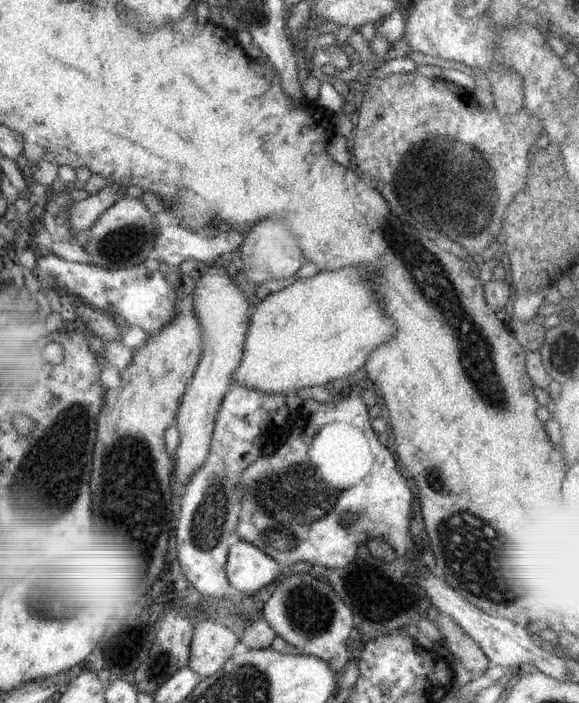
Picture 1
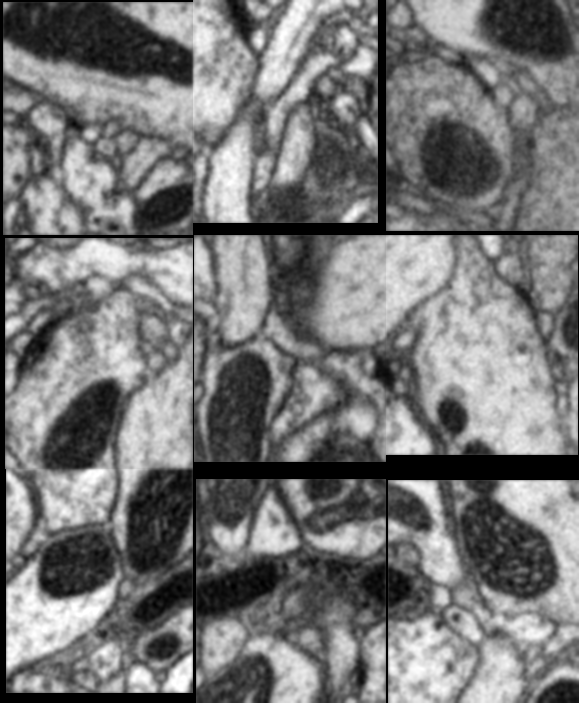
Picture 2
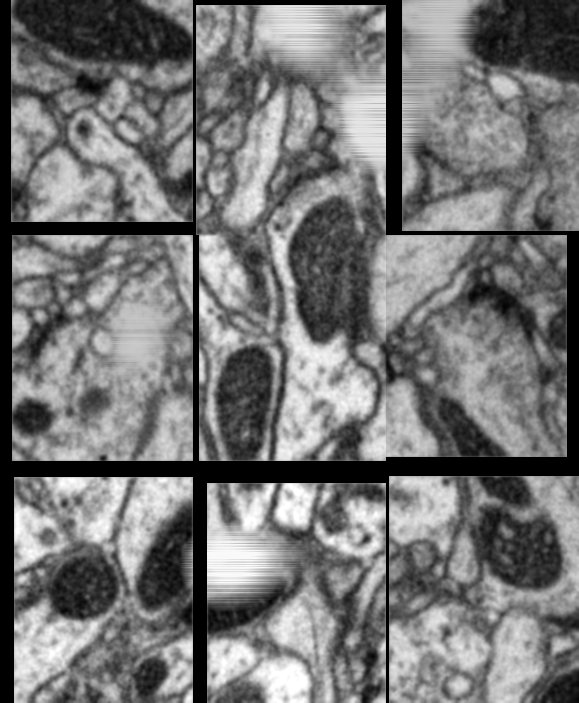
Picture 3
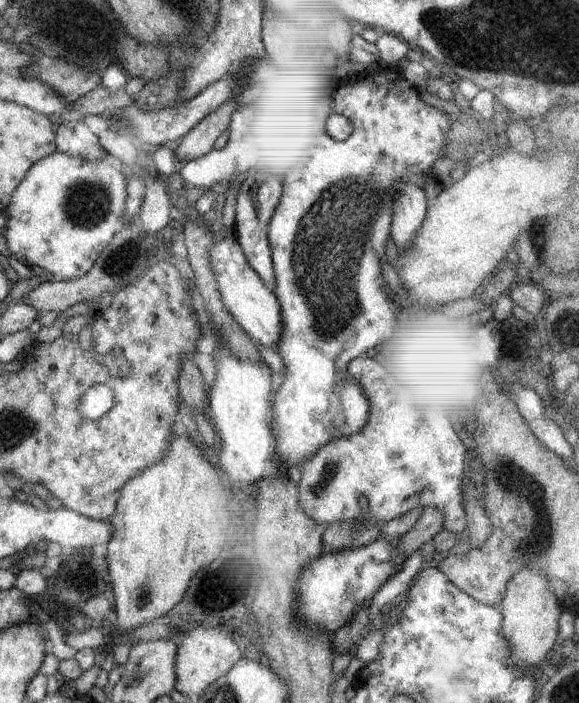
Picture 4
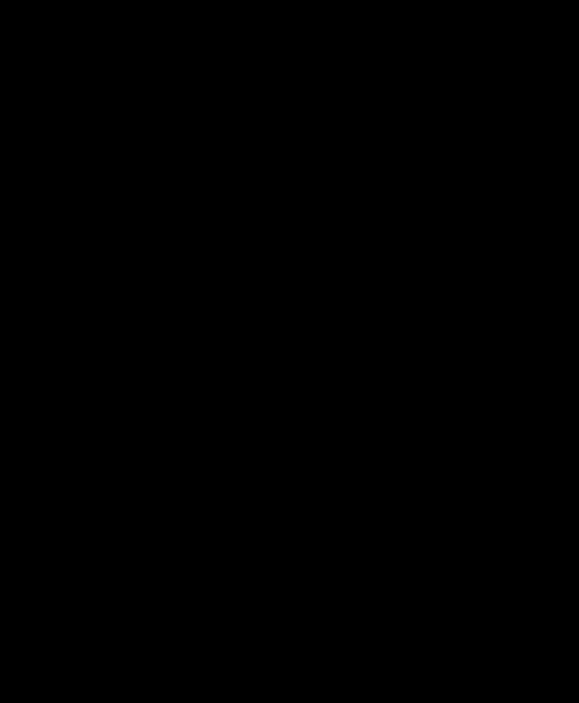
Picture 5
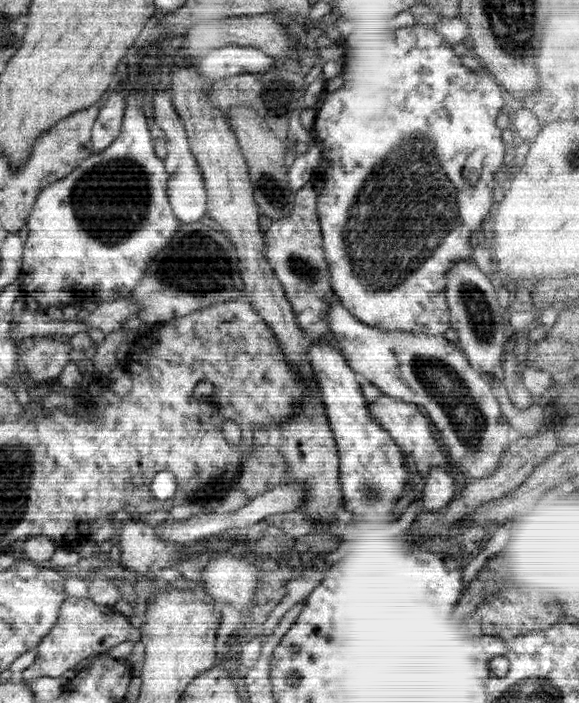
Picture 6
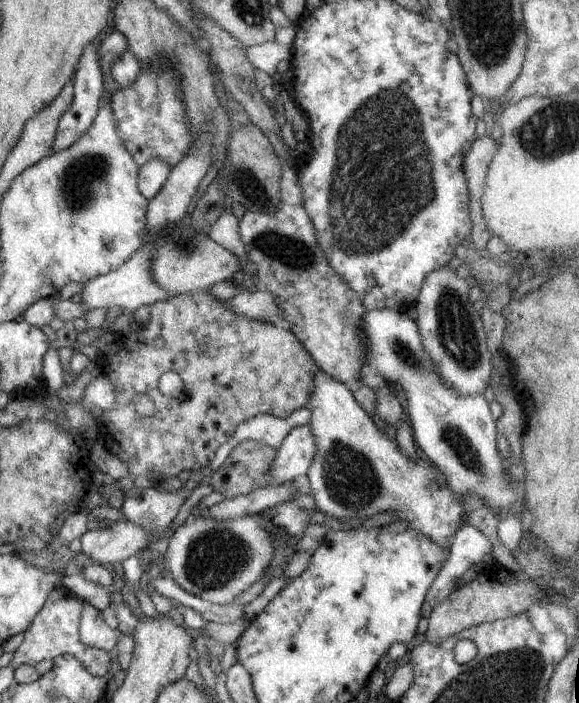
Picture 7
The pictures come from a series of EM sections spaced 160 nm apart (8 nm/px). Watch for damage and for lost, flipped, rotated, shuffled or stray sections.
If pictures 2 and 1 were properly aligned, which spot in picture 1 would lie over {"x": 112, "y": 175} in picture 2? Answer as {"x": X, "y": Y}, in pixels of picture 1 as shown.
{"x": 92, "y": 201}

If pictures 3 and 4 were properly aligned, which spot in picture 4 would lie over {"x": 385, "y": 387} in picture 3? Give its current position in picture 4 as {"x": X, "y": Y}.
{"x": 379, "y": 395}

